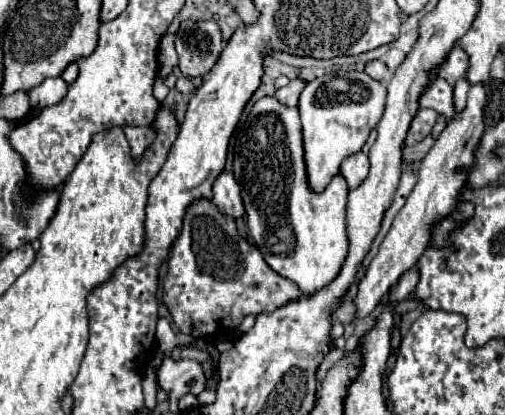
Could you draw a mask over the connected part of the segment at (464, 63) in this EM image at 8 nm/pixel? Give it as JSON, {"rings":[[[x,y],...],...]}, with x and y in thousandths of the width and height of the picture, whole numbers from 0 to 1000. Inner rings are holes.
{"rings":[[[901,106],[893,130],[885,135],[885,159],[877,159],[877,169],[869,169],[869,183],[877,193],[885,193],[893,207],[901,207],[901,198],[909,188],[925,183],[925,169],[929,169],[929,135],[921,130],[921,120],[909,106]]]}

